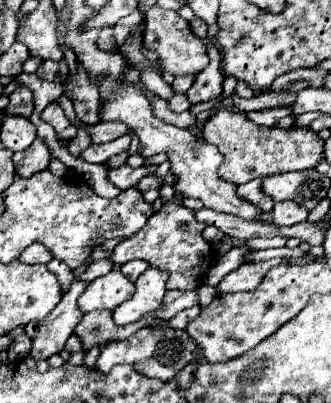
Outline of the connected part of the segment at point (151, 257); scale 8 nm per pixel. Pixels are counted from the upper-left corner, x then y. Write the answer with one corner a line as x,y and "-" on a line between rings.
175,193
169,203
165,203
157,213
149,217
147,225
141,231
131,235
129,239
123,239
113,249
111,261
123,265
129,259
145,259
149,265
163,265
163,269
171,271
167,289
191,291
199,287
203,273
207,273
207,269
213,265
213,249
201,235
207,225
201,225
201,221
195,219
195,211
183,207
181,201
181,193

